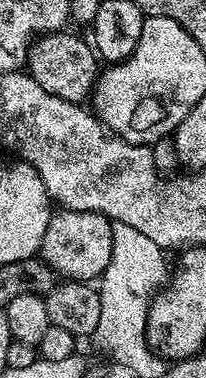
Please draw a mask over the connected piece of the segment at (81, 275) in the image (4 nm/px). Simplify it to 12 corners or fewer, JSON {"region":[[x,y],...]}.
{"region":[[49,215],[39,257],[62,279],[92,283],[111,260],[113,222]]}

